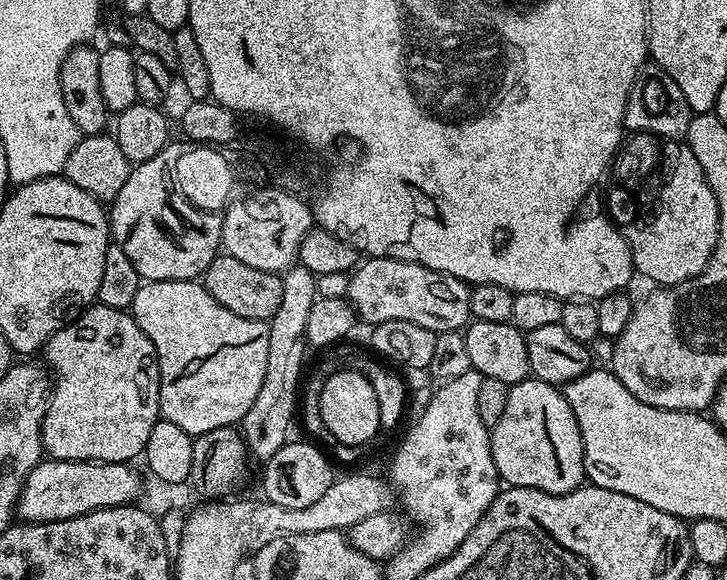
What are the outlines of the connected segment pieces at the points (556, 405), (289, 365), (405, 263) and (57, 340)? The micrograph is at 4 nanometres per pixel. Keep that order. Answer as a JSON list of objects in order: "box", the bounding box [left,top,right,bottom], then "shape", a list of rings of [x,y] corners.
[{"box":[490,378,585,494],"shape":[[[529,378],[511,385],[506,398],[506,410],[502,418],[490,429],[494,466],[501,481],[513,488],[533,488],[546,494],[566,494],[585,483],[584,447],[574,410],[564,397],[563,391],[555,384],[547,384],[535,378]]]},{"box":[238,266,318,462],"shape":[[[293,266],[282,275],[282,303],[270,322],[270,347],[266,353],[266,375],[262,378],[262,390],[258,390],[250,410],[246,410],[238,425],[253,461],[266,462],[278,454],[282,445],[289,443],[288,431],[296,416],[296,395],[300,392],[300,375],[304,372],[304,331],[306,321],[310,318],[310,309],[318,298],[317,279],[309,268],[303,266]]]},{"box":[348,255,472,332],"shape":[[[395,255],[374,256],[364,261],[351,273],[348,282],[349,304],[356,310],[356,315],[368,326],[378,326],[382,322],[414,322],[414,326],[425,328],[431,332],[460,332],[469,323],[472,311],[470,310],[471,287],[463,280],[454,278],[445,272],[430,270],[424,264],[418,264],[411,259],[396,260]]]},{"box":[40,302,161,464],"shape":[[[99,302],[85,308],[72,323],[58,329],[49,338],[42,349],[43,356],[43,363],[54,377],[40,431],[45,453],[53,460],[91,460],[97,464],[135,461],[135,456],[137,459],[144,451],[150,430],[154,430],[156,421],[161,419],[160,367],[156,348],[150,338],[146,338],[131,311]]]}]

